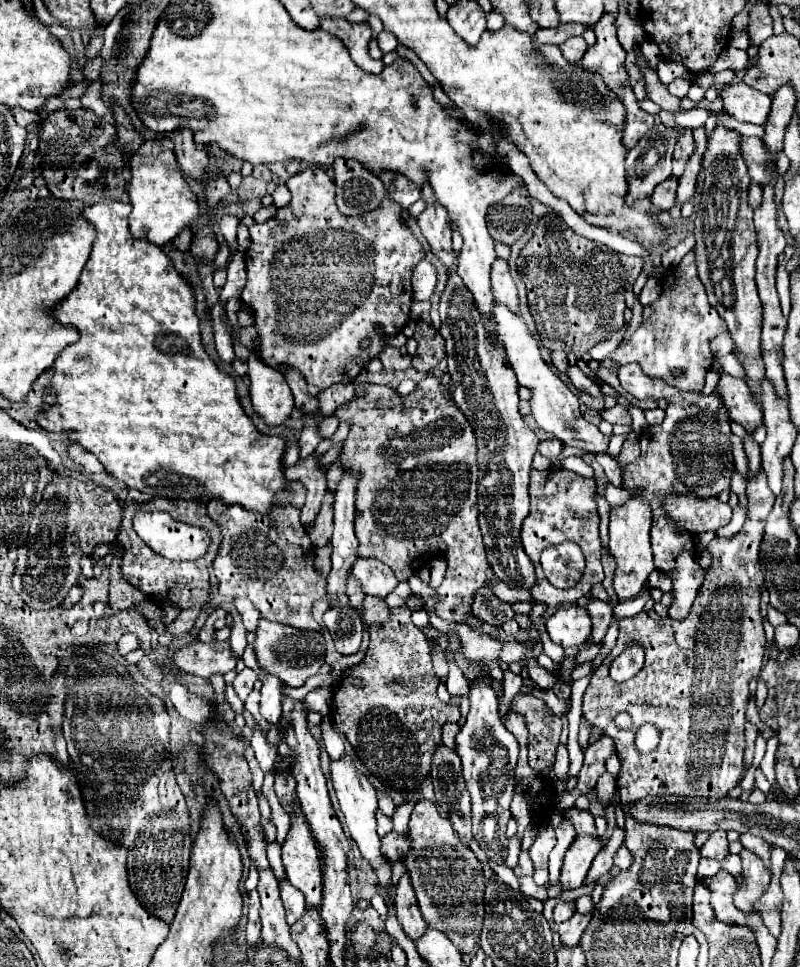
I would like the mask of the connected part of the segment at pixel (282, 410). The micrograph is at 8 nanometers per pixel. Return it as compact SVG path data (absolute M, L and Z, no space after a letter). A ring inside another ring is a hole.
M252 355L248 359L248 367L250 399L254 411L270 427L284 425L294 409L290 387L280 379L280 371L266 367L258 355Z

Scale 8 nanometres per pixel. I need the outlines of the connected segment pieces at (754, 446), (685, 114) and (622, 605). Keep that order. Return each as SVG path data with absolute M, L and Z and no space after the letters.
M748 431L748 437L744 439L744 453L748 457L748 475L746 481L752 481L752 477L756 477L756 473L760 473L760 445L752 439L752 433Z
M692 109L692 111L680 111L676 113L676 123L678 127L690 127L690 129L696 129L696 127L702 127L708 119L708 113L704 109Z
M646 592L635 599L620 602L613 608L613 619L619 621L625 617L634 616L640 613L648 599L649 594Z

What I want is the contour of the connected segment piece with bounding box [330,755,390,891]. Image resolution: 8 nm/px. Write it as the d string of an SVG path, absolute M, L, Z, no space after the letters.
M342 755L342 759L334 761L330 759L330 777L332 777L332 785L334 785L334 791L336 791L336 797L338 797L338 803L340 803L340 809L346 817L346 823L348 823L348 829L350 829L350 835L352 839L356 841L356 845L360 847L362 855L372 863L374 871L376 871L376 877L378 881L384 885L384 889L388 891L388 883L390 883L390 865L380 849L380 837L376 833L376 809L378 809L378 803L376 803L376 789L370 785L370 781L366 779L364 773L360 773L356 767L354 767L354 761L350 755Z

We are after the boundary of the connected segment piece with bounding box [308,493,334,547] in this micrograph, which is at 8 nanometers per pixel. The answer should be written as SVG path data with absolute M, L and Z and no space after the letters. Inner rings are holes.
M326 493L324 505L322 505L312 529L308 531L314 547L326 547L332 539L332 505L334 505L334 495Z

